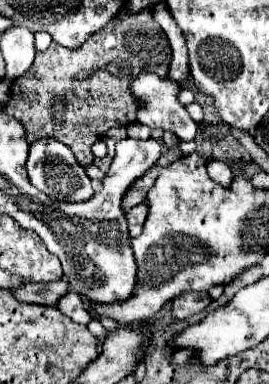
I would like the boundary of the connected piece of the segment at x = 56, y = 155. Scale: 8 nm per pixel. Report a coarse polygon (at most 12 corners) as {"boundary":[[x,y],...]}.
{"boundary":[[54,138],[30,146],[32,186],[48,196],[94,196],[72,150]]}

